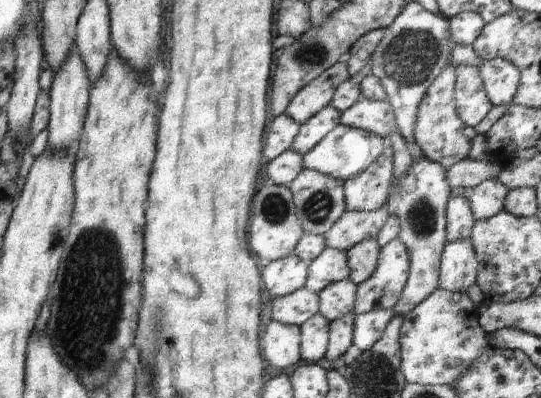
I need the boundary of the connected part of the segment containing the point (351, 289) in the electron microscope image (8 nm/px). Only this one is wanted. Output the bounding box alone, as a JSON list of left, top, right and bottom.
[317,279,357,322]

